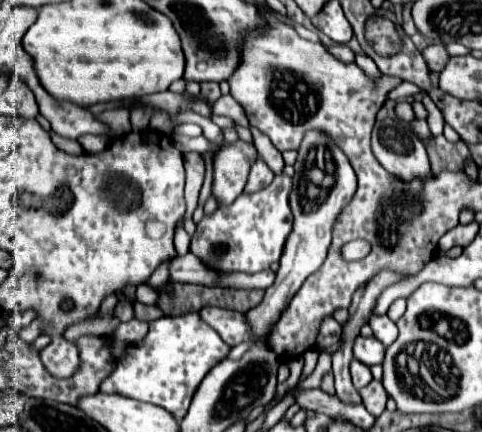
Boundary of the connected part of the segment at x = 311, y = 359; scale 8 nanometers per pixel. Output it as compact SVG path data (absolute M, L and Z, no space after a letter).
M310 349L303 354L304 367L300 377L300 381L303 381L311 374L311 372L313 372L318 361L318 357L319 351L317 349Z

